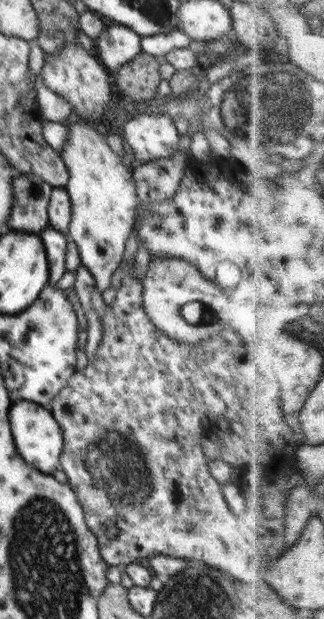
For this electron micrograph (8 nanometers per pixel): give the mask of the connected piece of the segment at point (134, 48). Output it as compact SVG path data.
M114 23L97 37L95 54L108 70L116 72L142 51L141 39L133 29Z

